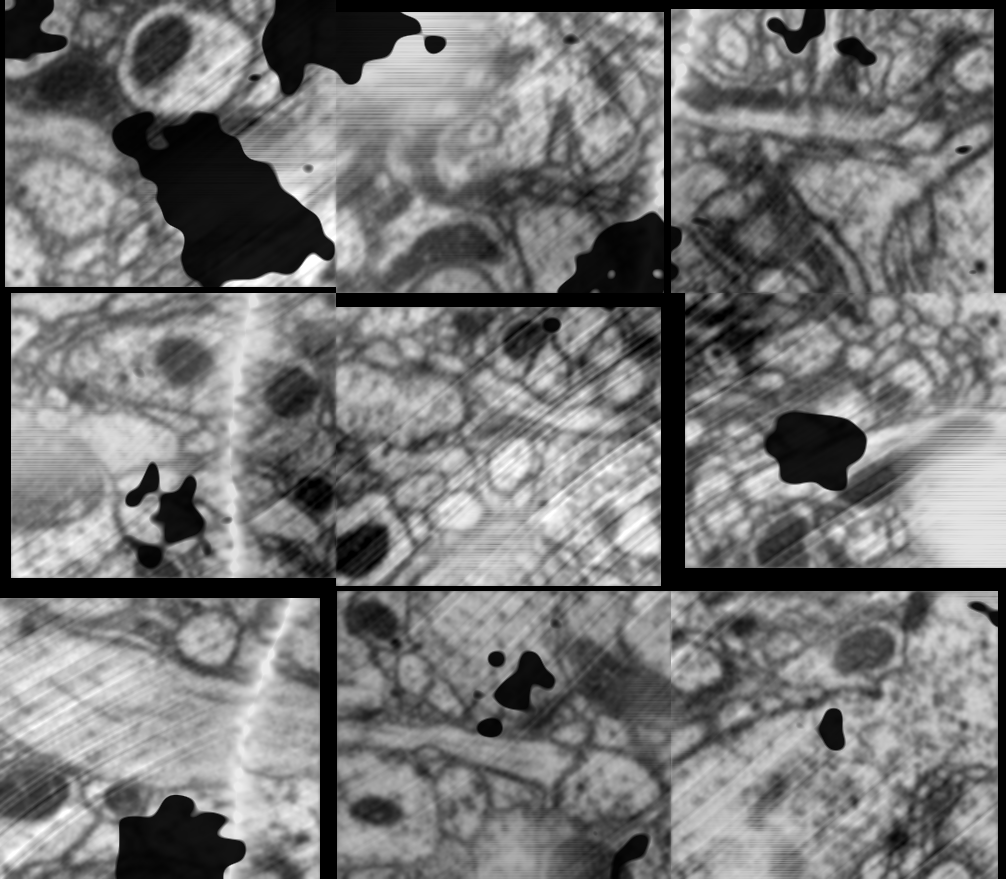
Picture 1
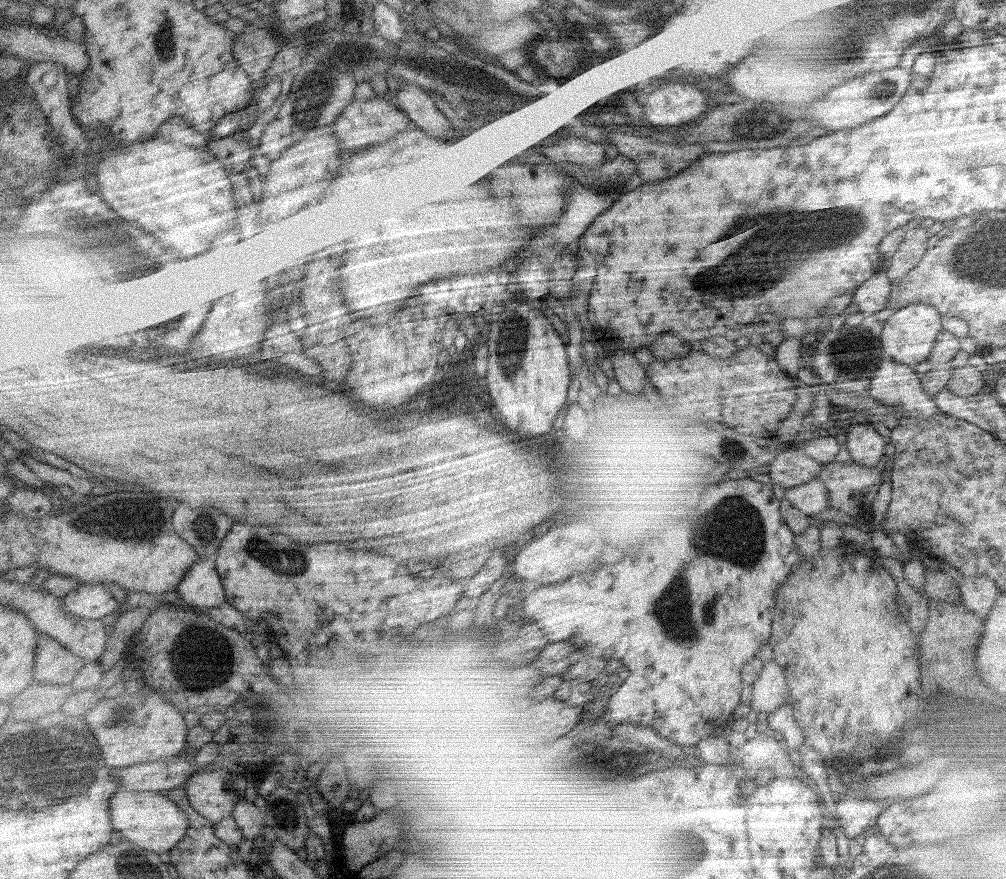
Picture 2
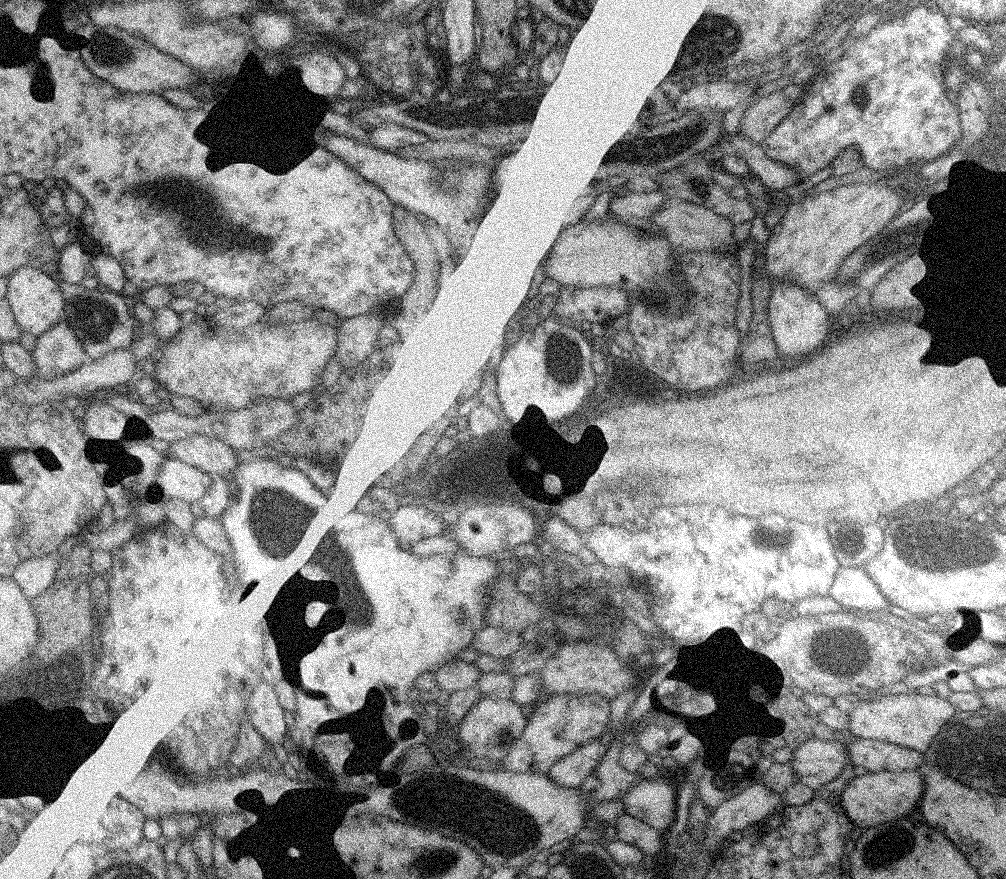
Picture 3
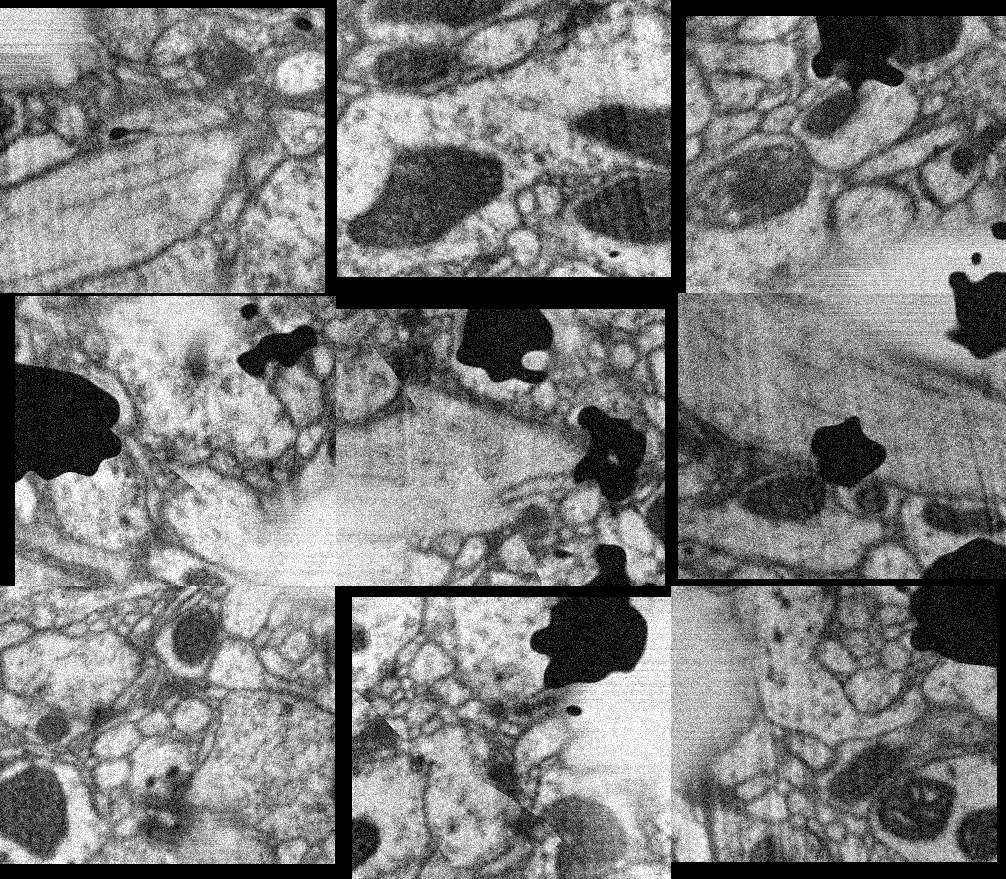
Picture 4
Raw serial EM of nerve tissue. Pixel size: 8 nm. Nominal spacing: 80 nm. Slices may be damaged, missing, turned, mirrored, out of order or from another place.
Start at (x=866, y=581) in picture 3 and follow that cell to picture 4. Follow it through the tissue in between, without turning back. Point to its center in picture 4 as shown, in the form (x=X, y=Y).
(x=889, y=566)

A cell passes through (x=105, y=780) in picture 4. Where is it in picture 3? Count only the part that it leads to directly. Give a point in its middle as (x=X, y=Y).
(x=179, y=481)

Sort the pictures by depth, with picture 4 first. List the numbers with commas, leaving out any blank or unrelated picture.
4, 2, 3, 1

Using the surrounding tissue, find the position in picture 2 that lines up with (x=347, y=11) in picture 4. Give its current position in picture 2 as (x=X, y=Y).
(x=708, y=69)

